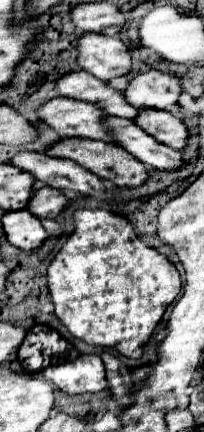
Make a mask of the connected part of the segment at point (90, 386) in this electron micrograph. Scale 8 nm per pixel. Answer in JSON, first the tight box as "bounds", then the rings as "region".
{"bounds":[43,354,107,394],"region":[[[97,354],[49,366],[43,370],[43,376],[65,394],[95,394],[107,388],[105,366]]]}

